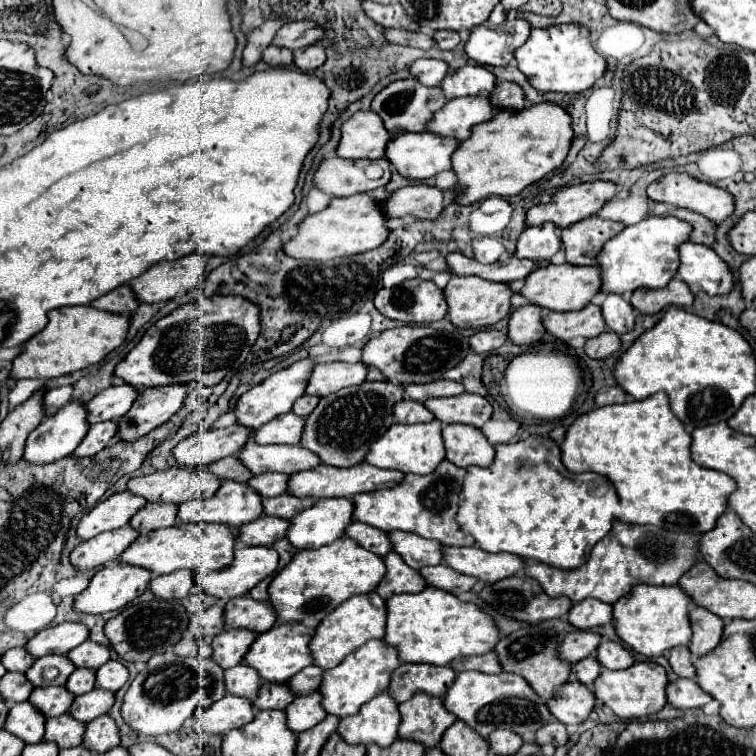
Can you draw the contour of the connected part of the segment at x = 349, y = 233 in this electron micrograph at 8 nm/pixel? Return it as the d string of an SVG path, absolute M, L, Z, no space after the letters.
M367 192L353 194L347 198L333 198L329 208L305 218L305 222L299 226L297 236L285 244L285 252L295 258L323 262L323 260L331 260L339 256L353 256L353 254L377 248L389 236L389 228L385 226L387 218L379 204L381 200L373 198Z

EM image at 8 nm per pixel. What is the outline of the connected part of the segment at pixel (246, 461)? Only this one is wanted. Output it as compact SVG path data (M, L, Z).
M251 434L243 450L239 452L239 462L247 466L255 476L263 472L283 472L283 474L295 474L301 470L315 468L319 464L319 456L313 452L307 452L301 444L293 446L261 446L254 440Z

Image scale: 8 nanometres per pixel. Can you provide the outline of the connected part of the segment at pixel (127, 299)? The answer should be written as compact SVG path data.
M123 284L115 290L111 290L109 294L101 296L99 300L93 300L91 306L107 310L107 312L115 312L115 314L133 314L135 308L139 306L133 290L129 284Z

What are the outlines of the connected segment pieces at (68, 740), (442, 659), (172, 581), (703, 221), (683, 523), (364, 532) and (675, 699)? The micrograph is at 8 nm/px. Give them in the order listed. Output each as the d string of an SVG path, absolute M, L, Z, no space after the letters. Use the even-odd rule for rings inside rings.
M63 714L45 722L45 742L53 742L59 748L73 748L79 746L83 740L83 724L71 720L71 716Z
M427 586L417 594L397 594L387 602L387 628L385 644L397 650L401 662L413 664L433 664L447 666L459 656L485 654L499 642L499 632L495 622L481 612L471 602L461 602L459 598L443 592L439 588Z
M171 572L167 576L151 578L151 582L149 582L149 590L157 598L163 598L163 600L185 598L193 586L195 586L193 572Z
M671 210L671 212L667 212L667 216L675 216L679 220L685 220L687 224L691 224L693 230L691 230L689 238L693 242L705 244L705 246L713 244L713 240L715 240L715 224L709 222L707 218L703 218L703 216L695 214L695 212L687 212L687 210Z
M655 392L647 400L629 400L581 414L567 428L559 450L571 474L597 472L611 480L619 496L615 520L703 534L727 510L727 496L735 490L735 482L727 474L695 464L689 456L689 440L691 436L669 410L667 394Z
M351 522L345 530L345 536L353 538L359 546L363 546L365 550L375 552L377 556L385 556L391 550L391 544L387 544L387 534L385 532L381 532L373 526L361 524L361 522Z
M677 678L675 682L667 684L667 704L671 704L673 708L681 708L681 710L701 708L709 700L711 696L707 696L693 680Z

